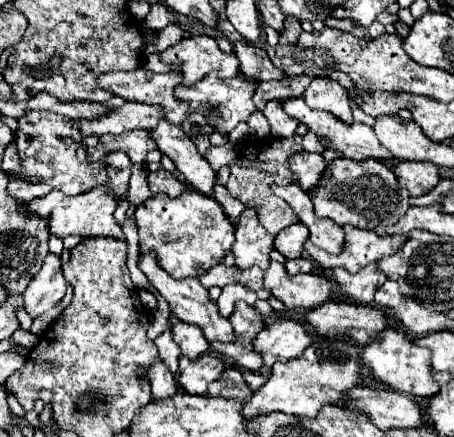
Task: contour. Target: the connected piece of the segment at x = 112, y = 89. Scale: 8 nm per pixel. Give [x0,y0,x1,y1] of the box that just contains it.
[97,67,187,125]

